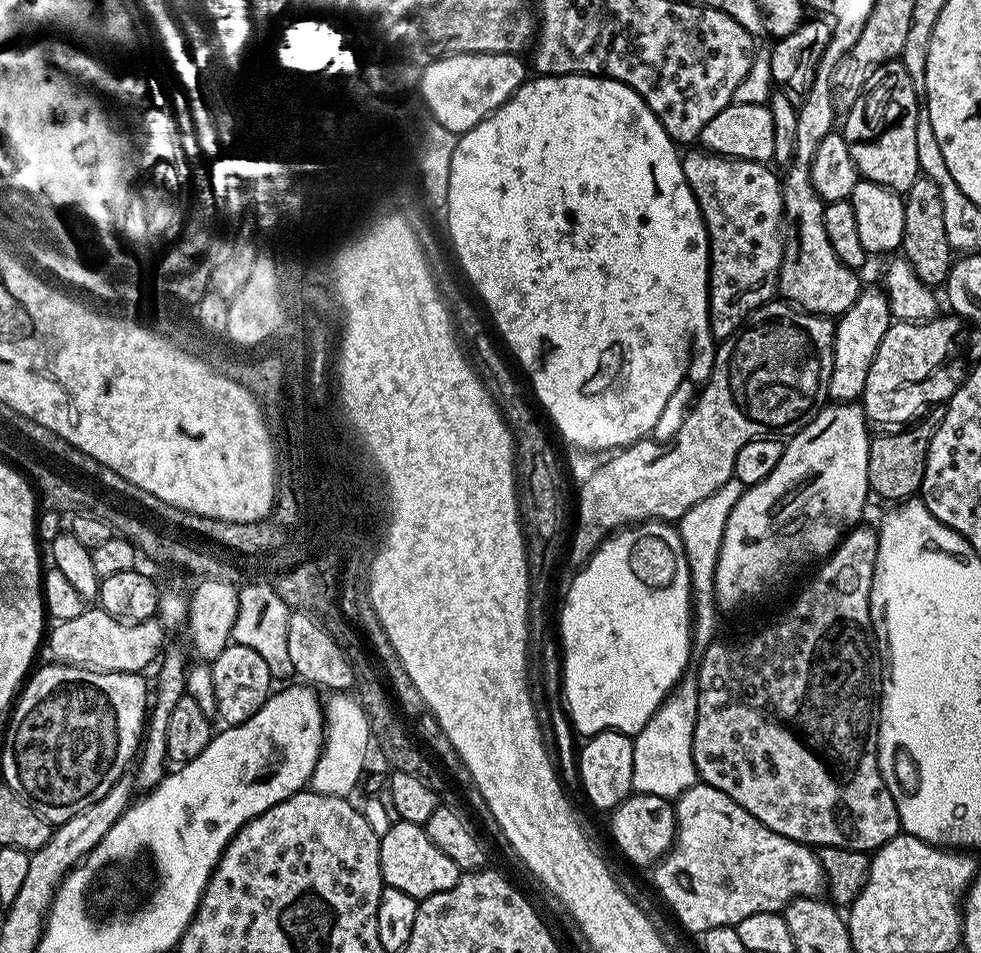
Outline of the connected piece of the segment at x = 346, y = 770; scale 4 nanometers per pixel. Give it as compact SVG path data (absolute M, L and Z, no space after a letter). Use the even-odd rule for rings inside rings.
M332 694L327 697L324 709L324 746L320 749L310 788L313 792L321 792L327 796L347 797L361 783L364 772L364 755L370 748L367 716L363 706L355 695Z

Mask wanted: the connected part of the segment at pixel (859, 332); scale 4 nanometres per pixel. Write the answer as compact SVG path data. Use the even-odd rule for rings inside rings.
M865 287L858 294L854 306L846 310L835 321L836 337L832 347L832 373L828 379L826 396L832 402L856 402L864 395L866 374L874 366L874 354L886 338L886 330L894 323L894 317L888 305L888 293L883 287Z

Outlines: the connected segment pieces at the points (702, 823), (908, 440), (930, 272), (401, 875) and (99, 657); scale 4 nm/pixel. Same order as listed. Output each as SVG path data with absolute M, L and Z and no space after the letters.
M697 782L689 786L682 795L675 797L674 807L676 810L676 841L668 849L663 860L655 865L654 871L656 873L653 874L652 880L656 883L657 890L660 891L660 894L658 893L659 899L664 899L672 907L673 914L680 919L681 925L679 924L679 927L681 929L689 928L690 931L696 932L695 934L702 934L714 926L735 926L738 922L742 922L742 918L750 918L750 914L758 914L759 912L783 913L791 900L816 898L821 895L820 887L822 889L825 887L826 877L820 865L819 855L809 845L799 844L797 840L786 838L782 834L770 830L770 826L762 826L762 822L758 822L758 818L754 818L754 814L742 810L742 806L738 806L738 802L734 802L734 798L722 794L722 790L703 782Z
M938 406L932 413L930 412L911 426L904 426L899 430L888 430L885 431L888 432L885 436L873 435L869 439L868 486L873 497L881 496L884 500L904 500L907 496L915 497L919 493L926 470L930 442L942 422L944 408Z
M921 175L913 182L908 191L903 193L906 210L904 243L902 256L910 262L914 274L922 278L929 286L943 285L948 279L954 263L954 249L946 238L946 222L943 219L942 194L938 186L928 176Z
M397 819L386 835L380 837L380 878L387 887L402 890L422 901L442 890L450 890L461 878L462 869L434 842L421 825Z
M88 606L78 614L78 618L58 620L51 625L46 636L47 659L57 664L93 668L95 672L143 673L144 668L150 667L152 663L153 667L165 651L164 635L166 629L159 619L127 624L124 620L106 614L102 607Z

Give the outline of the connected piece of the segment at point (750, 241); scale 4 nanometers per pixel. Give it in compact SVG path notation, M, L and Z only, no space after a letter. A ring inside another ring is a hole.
M703 146L689 147L683 153L680 165L698 202L704 224L708 227L708 325L713 341L719 342L733 336L749 314L777 295L784 257L782 180L768 169L767 163L719 156L717 152L709 152Z

